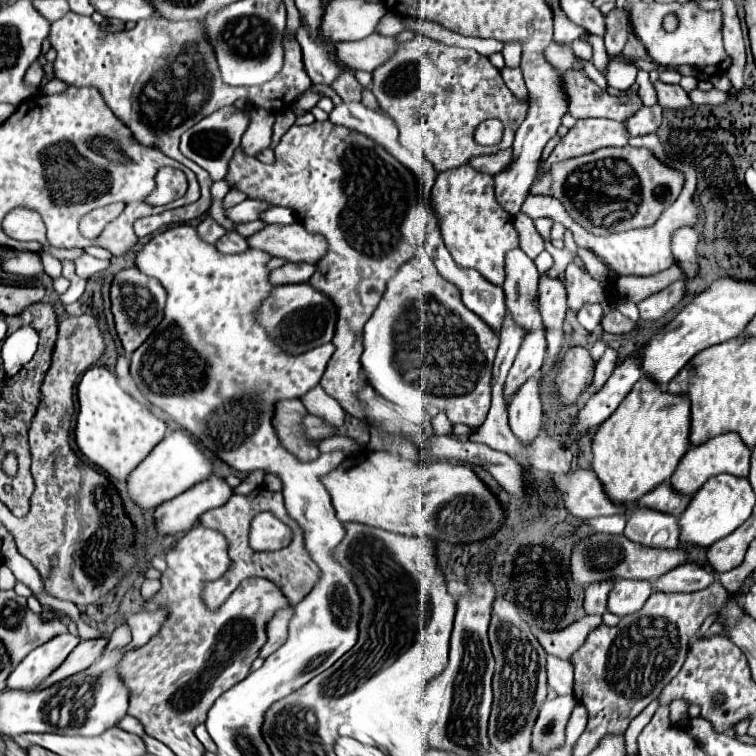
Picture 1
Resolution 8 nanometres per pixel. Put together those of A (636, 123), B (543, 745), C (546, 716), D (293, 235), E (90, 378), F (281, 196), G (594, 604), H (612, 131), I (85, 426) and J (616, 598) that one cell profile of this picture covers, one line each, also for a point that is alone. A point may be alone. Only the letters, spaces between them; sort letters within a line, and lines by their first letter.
A
B C
D
E I
F
G
H
J

